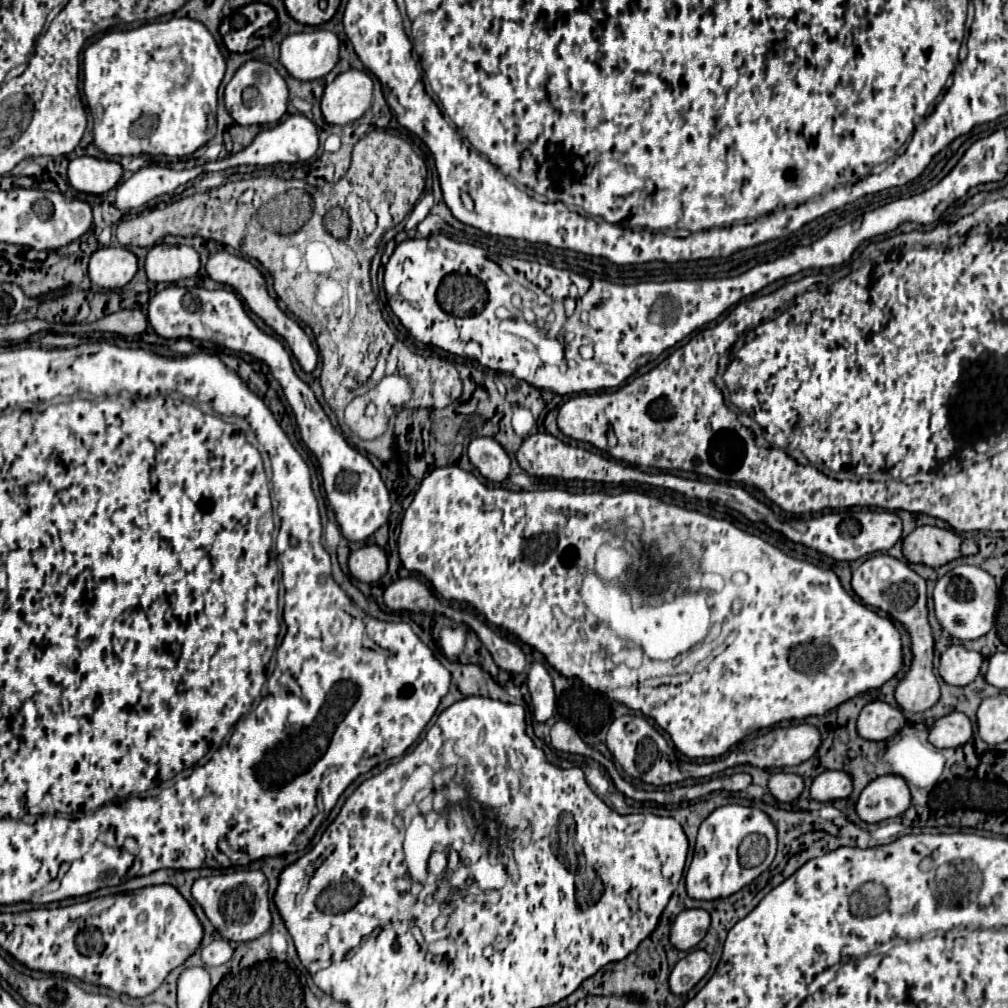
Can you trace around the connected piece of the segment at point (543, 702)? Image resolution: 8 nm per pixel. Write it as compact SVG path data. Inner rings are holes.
M534 662L528 670L528 692L532 696L532 712L536 722L548 722L556 708L556 696L552 678L540 662Z

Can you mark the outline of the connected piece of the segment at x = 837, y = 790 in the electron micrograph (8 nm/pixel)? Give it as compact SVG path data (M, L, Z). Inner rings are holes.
M826 770L814 778L810 796L818 802L844 800L852 794L852 778L840 770Z

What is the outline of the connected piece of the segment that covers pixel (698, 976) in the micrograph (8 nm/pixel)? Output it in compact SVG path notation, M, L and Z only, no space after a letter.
M704 950L688 952L670 974L670 992L680 996L690 992L710 970L710 956Z

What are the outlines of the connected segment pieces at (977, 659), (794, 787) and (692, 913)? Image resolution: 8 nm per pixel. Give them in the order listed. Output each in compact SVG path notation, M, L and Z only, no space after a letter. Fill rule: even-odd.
M952 644L940 658L940 676L946 684L966 686L974 682L982 666L982 656L974 650L966 650L964 646Z
M776 772L768 780L768 790L778 802L794 802L804 790L804 782L798 774Z
M684 910L670 926L670 944L680 952L688 952L706 936L708 926L710 918L706 910Z

